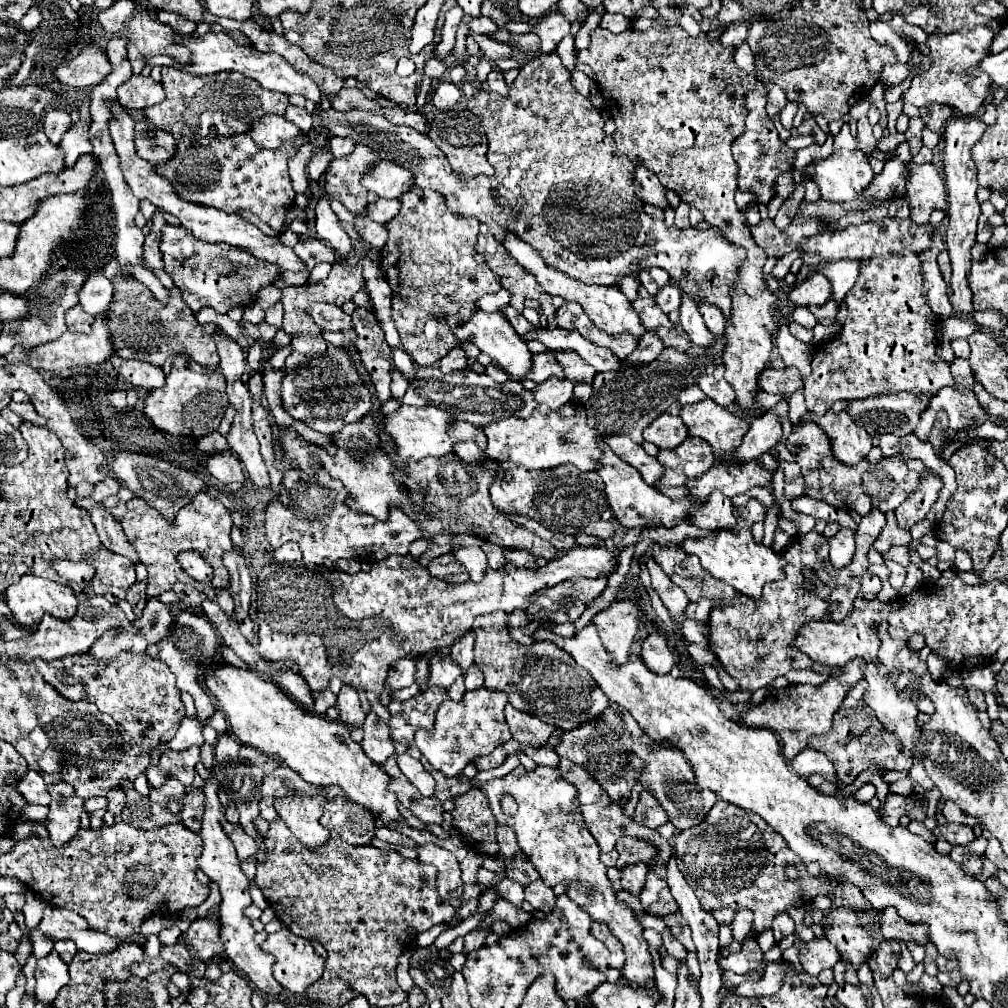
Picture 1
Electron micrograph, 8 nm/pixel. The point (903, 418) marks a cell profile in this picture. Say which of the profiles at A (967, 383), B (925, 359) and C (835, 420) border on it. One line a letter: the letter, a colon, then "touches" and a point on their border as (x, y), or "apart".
A: touches (920, 414)
B: touches (890, 393)
C: touches (856, 423)

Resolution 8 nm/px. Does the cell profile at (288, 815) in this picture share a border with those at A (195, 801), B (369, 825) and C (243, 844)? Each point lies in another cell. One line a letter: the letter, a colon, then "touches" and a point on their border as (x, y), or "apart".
A: apart
B: touches (321, 816)
C: apart

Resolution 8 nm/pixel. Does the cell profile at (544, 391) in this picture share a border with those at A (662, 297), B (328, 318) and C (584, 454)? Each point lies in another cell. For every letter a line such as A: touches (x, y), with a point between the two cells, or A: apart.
A: apart
B: apart
C: touches (554, 409)

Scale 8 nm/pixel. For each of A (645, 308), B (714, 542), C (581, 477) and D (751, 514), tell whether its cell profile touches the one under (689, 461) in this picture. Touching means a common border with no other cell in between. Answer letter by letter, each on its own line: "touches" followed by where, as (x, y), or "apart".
A: apart
B: apart
C: apart
D: apart

